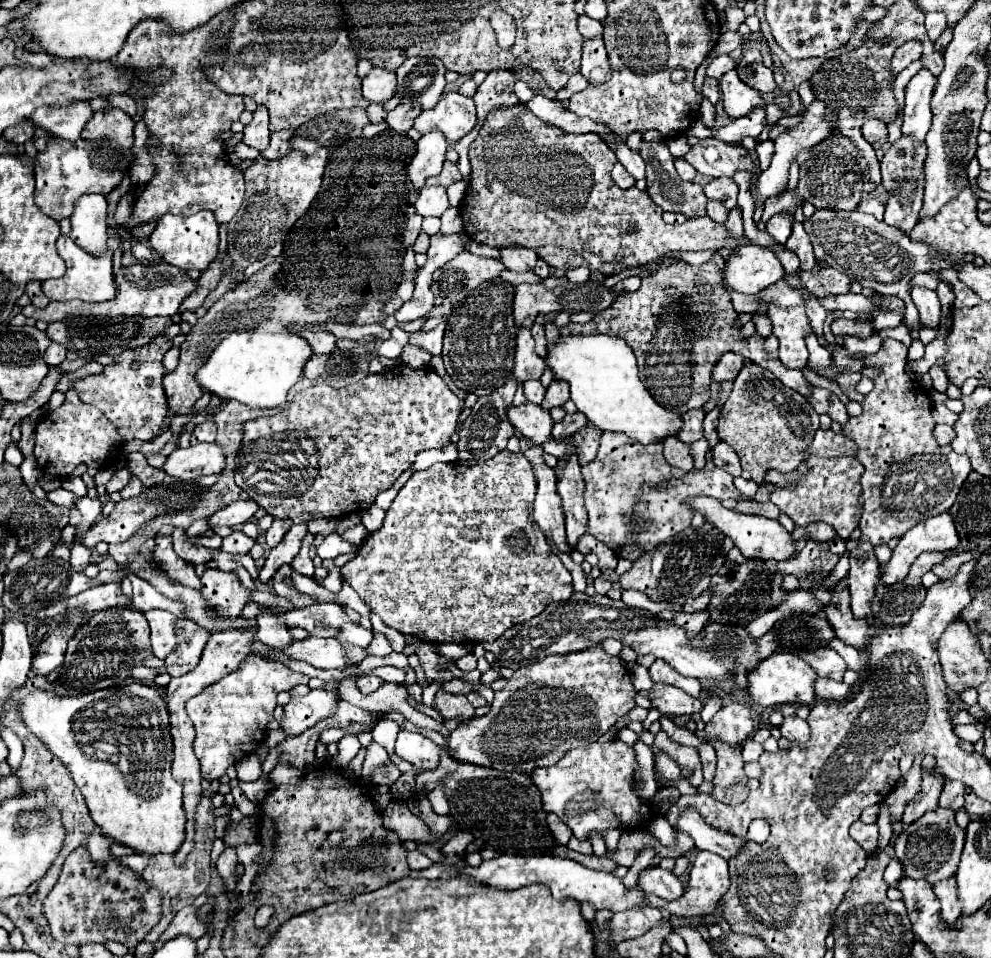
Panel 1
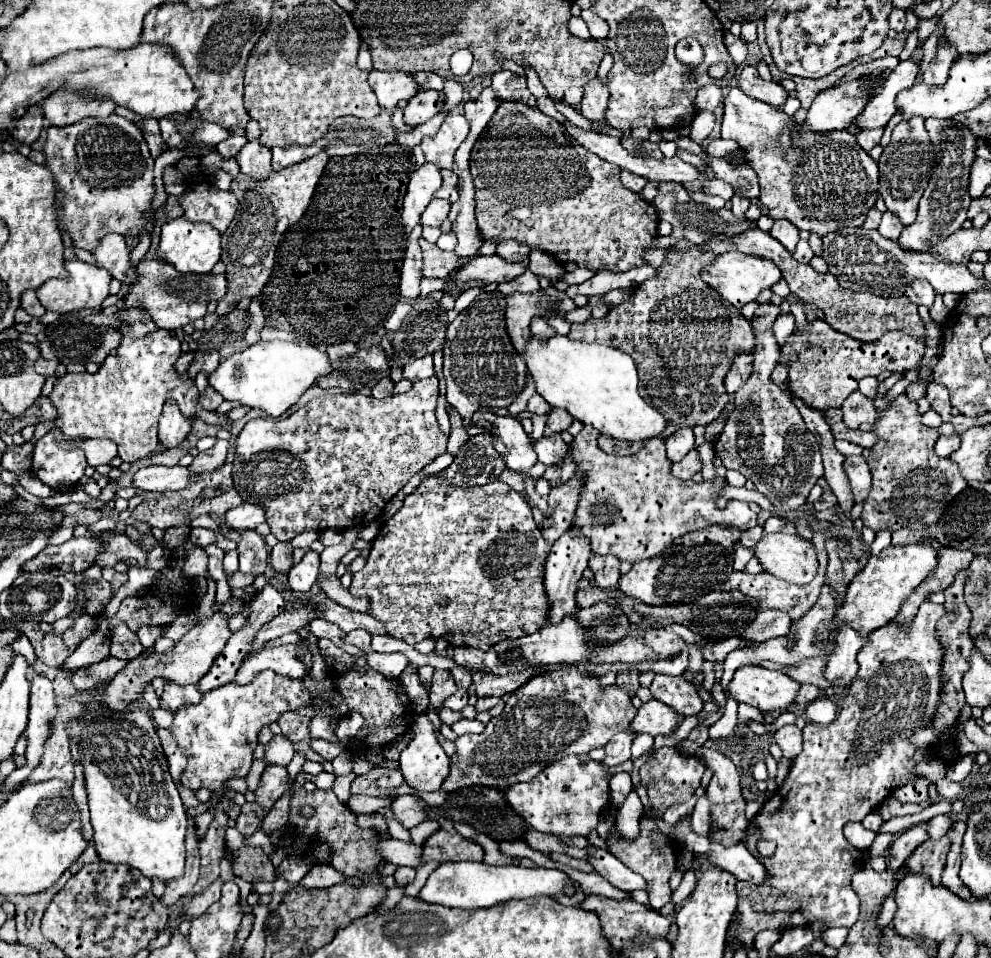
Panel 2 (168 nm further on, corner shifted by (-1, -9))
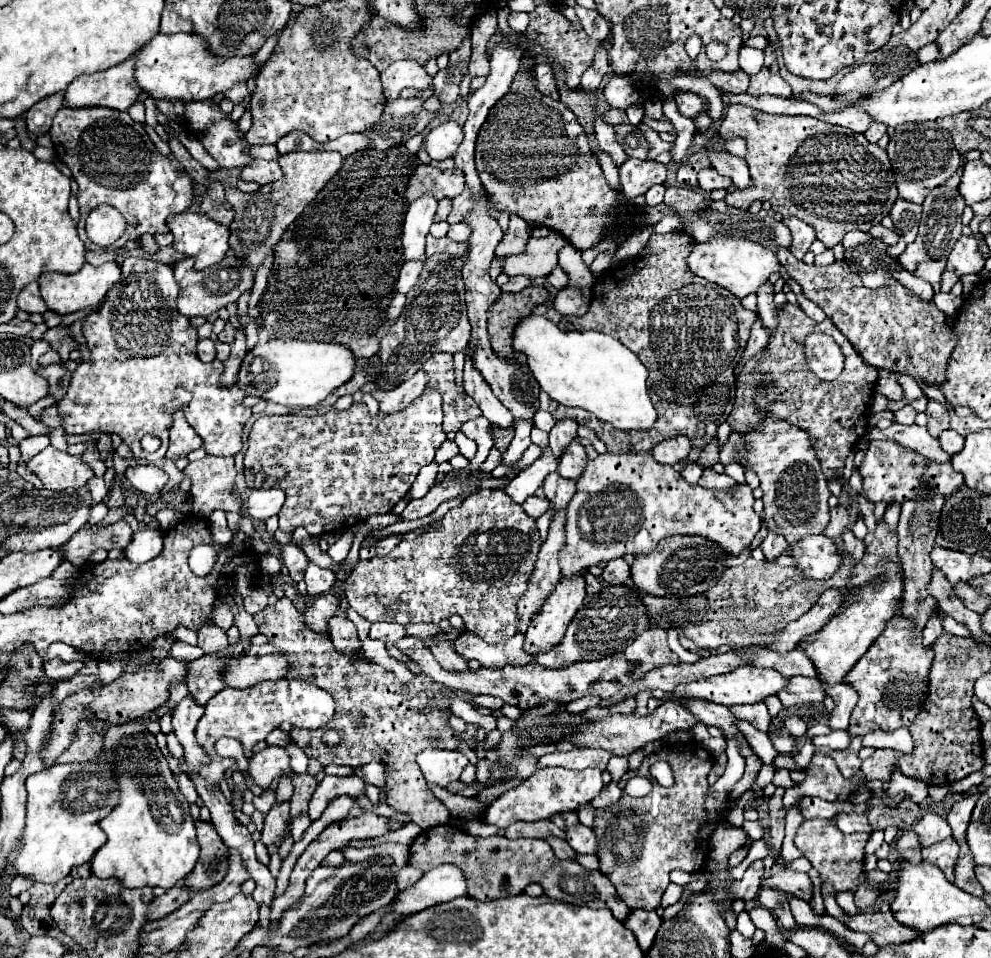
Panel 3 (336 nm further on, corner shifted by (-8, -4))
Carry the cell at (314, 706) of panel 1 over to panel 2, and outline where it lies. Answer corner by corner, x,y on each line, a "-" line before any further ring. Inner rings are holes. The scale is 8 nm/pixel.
274,736
266,746
264,746
264,762
266,764
280,764
288,766
294,756
292,742
286,740
284,736

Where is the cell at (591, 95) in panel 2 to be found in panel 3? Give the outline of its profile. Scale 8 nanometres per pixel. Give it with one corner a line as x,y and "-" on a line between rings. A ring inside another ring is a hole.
605,111
595,117
593,129
595,129
595,137
597,137
597,141
599,141
599,147
613,157
613,161
615,161
617,167
623,165
623,161
627,159
627,153
623,151
623,147
621,147
619,141
617,141
615,127
605,121

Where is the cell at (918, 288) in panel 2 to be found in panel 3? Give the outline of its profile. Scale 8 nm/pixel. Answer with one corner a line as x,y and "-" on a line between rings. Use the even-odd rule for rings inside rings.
965,159
959,165
959,169
953,173
953,177
947,179
947,183
935,187
927,195
927,199
923,201
923,217
921,217
921,223
919,223
917,239
913,243
909,243
907,249
899,255
899,263
903,265
903,269
911,271
915,277
931,283
935,293
939,293
939,281
941,281
941,271
945,269
947,253
951,253
951,249
953,249
953,245
959,239
961,229
963,229
961,215
963,215
963,209
965,209
965,199
959,195
963,165
965,165

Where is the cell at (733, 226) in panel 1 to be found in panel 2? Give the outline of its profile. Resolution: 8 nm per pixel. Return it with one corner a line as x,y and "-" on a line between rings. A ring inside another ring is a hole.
734,194
730,202
732,202
732,212
736,214
736,218
744,218
744,212
748,210
750,200
744,198
744,196
740,196
740,194

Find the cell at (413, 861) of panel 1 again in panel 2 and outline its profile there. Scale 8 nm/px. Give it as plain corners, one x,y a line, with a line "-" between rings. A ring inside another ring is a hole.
398,868
396,872
394,872
394,880
396,880
396,886
406,886
406,884
410,884
412,880
414,880
414,874
416,874
416,870
414,868

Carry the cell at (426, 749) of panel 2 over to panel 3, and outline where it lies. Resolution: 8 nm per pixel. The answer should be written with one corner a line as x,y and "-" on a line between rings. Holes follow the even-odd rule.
429,747
417,753
417,765
423,771
427,783
439,787
447,787
451,781
457,781
467,763
469,759
461,751

